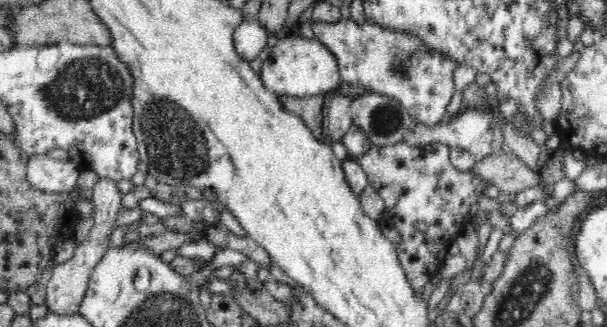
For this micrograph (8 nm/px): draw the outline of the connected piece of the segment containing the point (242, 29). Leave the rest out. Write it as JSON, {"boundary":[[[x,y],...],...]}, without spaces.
{"boundary":[[[245,19],[245,21],[235,29],[235,51],[246,60],[253,60],[263,51],[263,47],[267,47],[268,36],[269,33],[257,20]]]}

